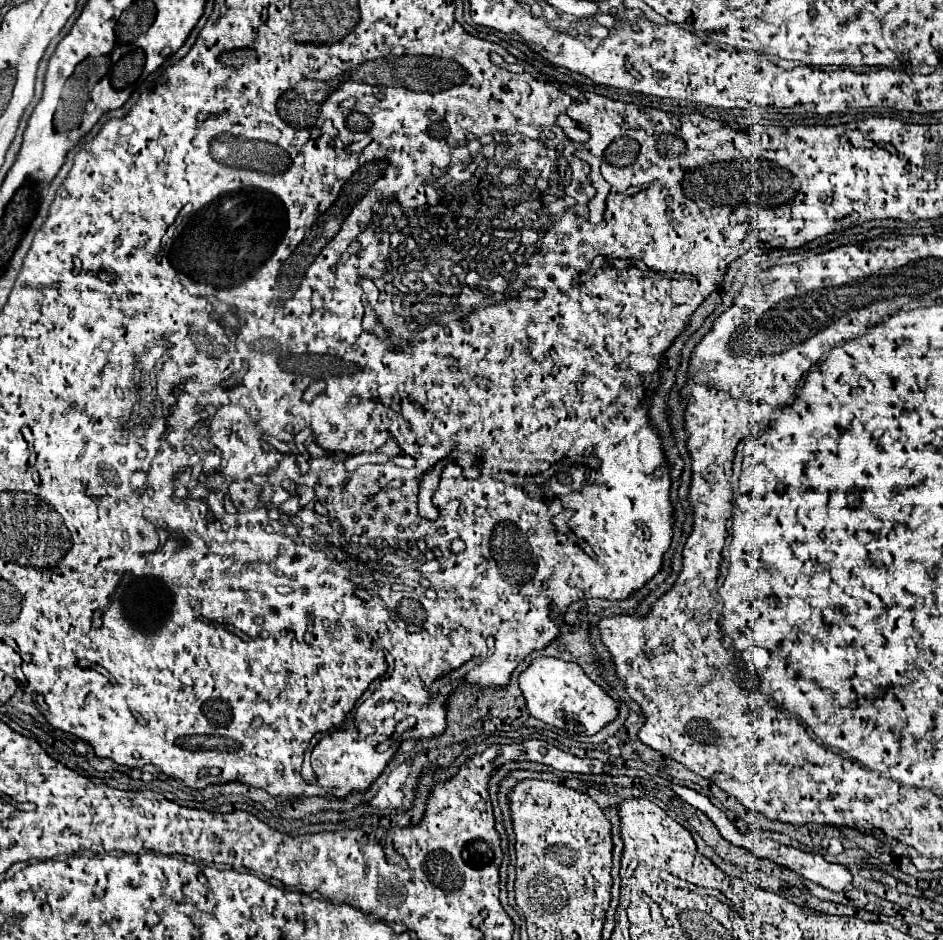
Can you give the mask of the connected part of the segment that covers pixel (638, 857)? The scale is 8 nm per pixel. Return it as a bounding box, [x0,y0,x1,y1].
[618,798,716,872]

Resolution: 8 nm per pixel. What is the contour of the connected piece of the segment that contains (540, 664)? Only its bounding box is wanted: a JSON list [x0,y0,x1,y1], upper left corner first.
[518,656,618,736]

